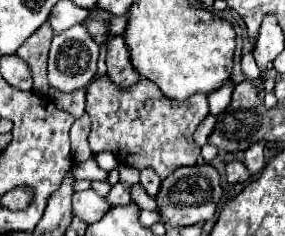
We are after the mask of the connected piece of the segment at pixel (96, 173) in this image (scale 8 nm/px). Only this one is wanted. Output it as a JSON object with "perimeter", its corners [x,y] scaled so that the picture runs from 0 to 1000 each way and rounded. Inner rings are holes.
{"perimeter":[[[330,661],[316,669],[316,678],[302,678],[302,686],[288,686],[288,695],[260,695],[260,712],[253,712],[253,729],[260,729],[260,746],[267,746],[267,763],[288,763],[288,754],[302,754],[312,767],[375,767],[379,733],[365,729],[351,703],[344,703],[344,686],[330,678]]]}

